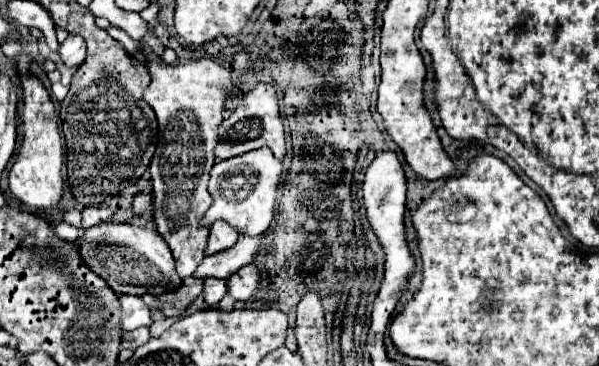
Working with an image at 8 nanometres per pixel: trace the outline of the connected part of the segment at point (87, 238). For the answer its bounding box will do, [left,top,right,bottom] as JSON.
[81,223,181,295]

